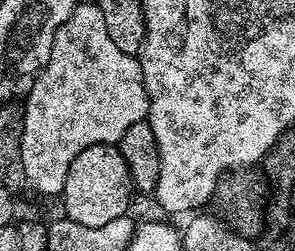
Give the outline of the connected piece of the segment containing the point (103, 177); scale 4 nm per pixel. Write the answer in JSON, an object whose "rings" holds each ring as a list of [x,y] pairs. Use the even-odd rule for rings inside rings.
{"rings":[[[114,143],[90,145],[90,149],[82,149],[74,161],[70,161],[70,173],[66,173],[66,185],[62,202],[63,214],[70,221],[78,221],[78,225],[97,227],[114,221],[114,217],[128,215],[128,206],[132,203],[134,188],[130,169],[126,169],[119,146]]]}

